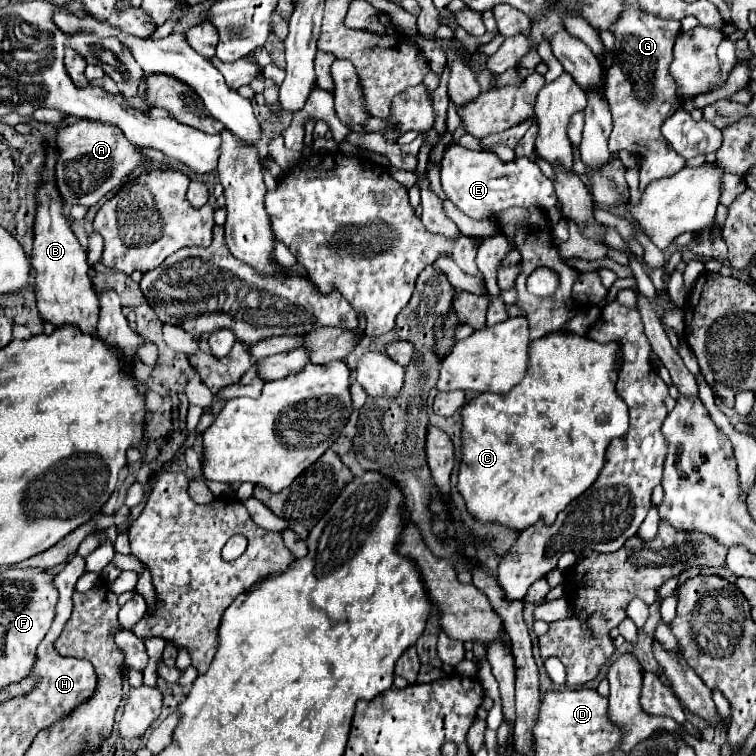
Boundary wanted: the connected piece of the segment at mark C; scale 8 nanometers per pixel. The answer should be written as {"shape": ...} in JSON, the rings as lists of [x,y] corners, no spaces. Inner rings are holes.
{"shape":[[[556,331],[532,341],[530,369],[510,393],[482,393],[462,407],[464,447],[458,491],[468,511],[480,521],[498,521],[518,531],[538,519],[552,525],[556,515],[598,479],[610,441],[628,431],[628,405],[616,393],[618,371],[620,341],[602,345],[570,331]]]}

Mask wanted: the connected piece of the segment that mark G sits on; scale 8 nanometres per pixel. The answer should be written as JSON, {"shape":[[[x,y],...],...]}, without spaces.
{"shape":[[[626,7],[612,27],[616,35],[616,45],[612,49],[614,63],[606,73],[606,99],[610,103],[614,127],[608,139],[608,149],[612,153],[626,149],[632,155],[642,155],[640,163],[640,191],[644,191],[652,181],[672,177],[684,167],[684,157],[666,147],[660,135],[660,125],[670,117],[682,103],[676,97],[676,85],[668,75],[668,63],[672,61],[672,45],[680,33],[680,21],[666,21],[648,15],[640,9]]]}

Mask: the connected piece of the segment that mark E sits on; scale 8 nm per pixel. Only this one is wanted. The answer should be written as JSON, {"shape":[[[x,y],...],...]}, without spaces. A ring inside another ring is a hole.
{"shape":[[[450,143],[444,149],[442,187],[446,197],[472,219],[488,219],[492,213],[510,207],[550,209],[558,201],[552,181],[542,175],[542,171],[534,161],[526,157],[518,157],[510,163],[504,163],[492,151],[470,151],[458,143]]]}

